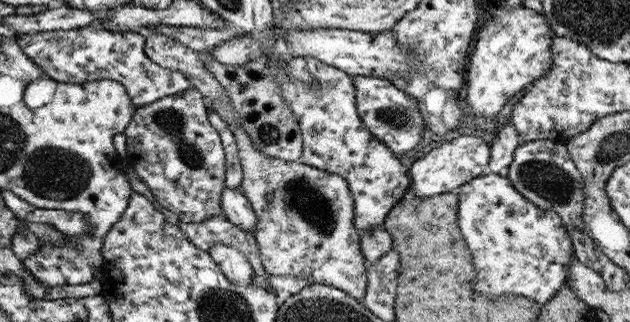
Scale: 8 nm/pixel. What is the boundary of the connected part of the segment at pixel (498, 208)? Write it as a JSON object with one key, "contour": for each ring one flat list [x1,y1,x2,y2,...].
{"contour":[[484,173,456,190,460,199,458,224,466,244,473,253,474,290,492,299,505,294,523,296,545,305,566,284,575,263,573,241,557,212,538,207,519,192,505,174]]}

